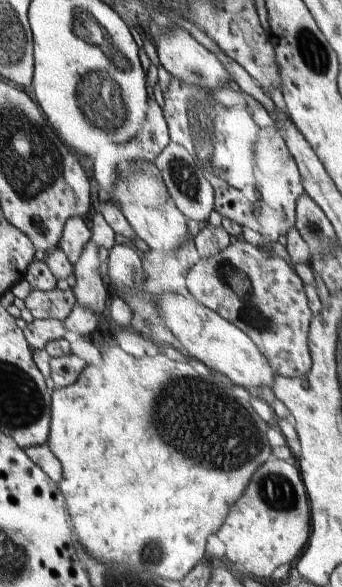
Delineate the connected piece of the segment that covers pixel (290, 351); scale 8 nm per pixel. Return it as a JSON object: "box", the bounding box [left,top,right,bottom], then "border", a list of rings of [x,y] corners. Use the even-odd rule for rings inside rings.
{"box":[186,236,313,377],"border":[[[240,236],[236,243],[230,243],[224,251],[209,257],[200,256],[188,274],[186,285],[191,297],[212,308],[212,311],[219,312],[224,319],[247,332],[277,376],[302,377],[310,371],[312,360],[308,347],[308,333],[313,313],[308,307],[303,281],[292,264],[269,254],[264,248],[253,246]]]}

